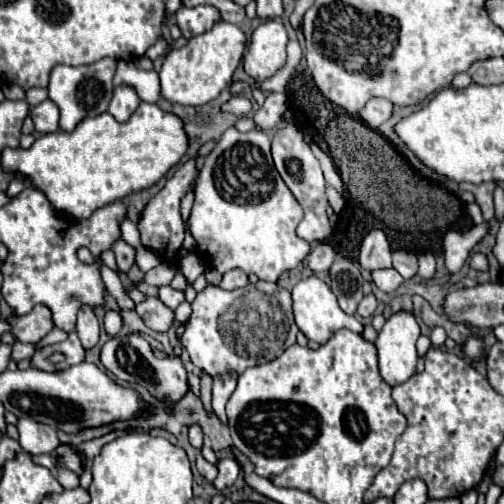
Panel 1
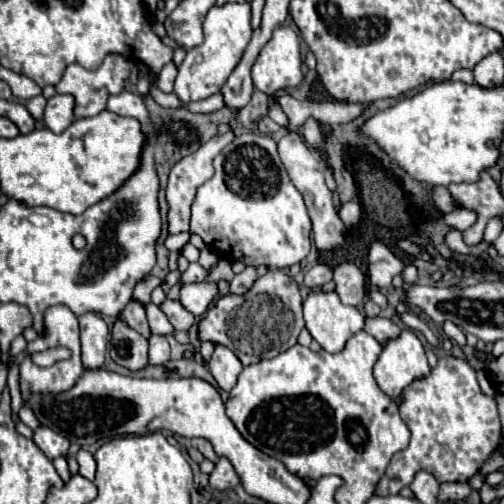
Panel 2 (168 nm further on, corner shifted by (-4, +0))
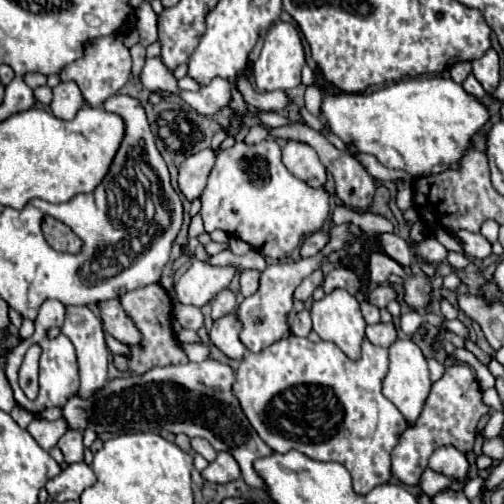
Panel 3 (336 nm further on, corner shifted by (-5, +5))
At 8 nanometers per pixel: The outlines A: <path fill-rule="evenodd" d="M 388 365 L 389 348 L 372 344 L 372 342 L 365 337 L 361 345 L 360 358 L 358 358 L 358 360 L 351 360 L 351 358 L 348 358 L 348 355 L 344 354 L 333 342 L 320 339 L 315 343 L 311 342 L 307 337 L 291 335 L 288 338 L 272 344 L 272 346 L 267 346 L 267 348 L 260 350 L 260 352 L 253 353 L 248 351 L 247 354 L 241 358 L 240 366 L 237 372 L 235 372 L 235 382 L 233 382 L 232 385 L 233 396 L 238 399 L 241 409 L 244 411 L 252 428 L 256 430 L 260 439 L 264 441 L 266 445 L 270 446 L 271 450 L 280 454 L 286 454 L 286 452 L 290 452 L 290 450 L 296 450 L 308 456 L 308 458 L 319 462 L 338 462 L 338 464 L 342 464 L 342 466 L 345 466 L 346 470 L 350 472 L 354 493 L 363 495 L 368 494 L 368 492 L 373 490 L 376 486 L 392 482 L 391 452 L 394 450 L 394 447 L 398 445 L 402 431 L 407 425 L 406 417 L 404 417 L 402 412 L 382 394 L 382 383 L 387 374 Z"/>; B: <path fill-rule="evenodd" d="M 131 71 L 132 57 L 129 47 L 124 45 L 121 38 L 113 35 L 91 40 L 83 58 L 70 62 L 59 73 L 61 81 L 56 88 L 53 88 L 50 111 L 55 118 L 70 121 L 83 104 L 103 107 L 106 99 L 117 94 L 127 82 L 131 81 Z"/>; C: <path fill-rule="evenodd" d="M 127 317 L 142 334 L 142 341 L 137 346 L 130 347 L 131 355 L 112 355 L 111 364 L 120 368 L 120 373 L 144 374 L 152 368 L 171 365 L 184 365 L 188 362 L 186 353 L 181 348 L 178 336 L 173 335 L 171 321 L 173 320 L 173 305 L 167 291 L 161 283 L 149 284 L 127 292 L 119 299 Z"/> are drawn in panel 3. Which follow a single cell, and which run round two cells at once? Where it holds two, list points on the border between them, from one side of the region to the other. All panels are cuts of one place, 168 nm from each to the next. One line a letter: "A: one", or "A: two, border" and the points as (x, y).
A: one
B: two, border (60, 81), (73, 81), (77, 85), (84, 103)
C: one

